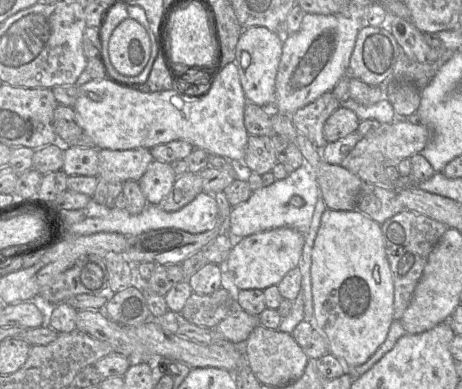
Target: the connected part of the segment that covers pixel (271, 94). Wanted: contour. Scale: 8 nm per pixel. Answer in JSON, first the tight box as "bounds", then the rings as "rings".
{"bounds":[235,26,283,108],"rings":[[[264,26],[244,29],[237,47],[235,64],[247,101],[263,108],[274,108],[276,101],[276,76],[283,52],[283,42],[279,36]]]}

